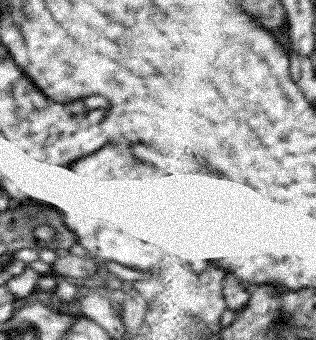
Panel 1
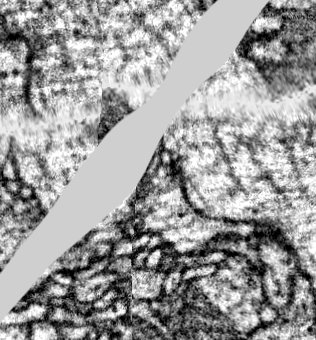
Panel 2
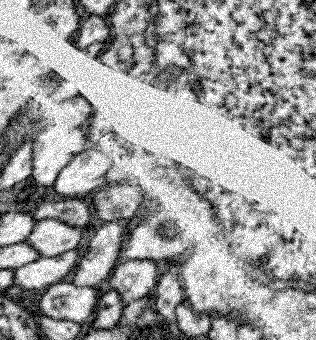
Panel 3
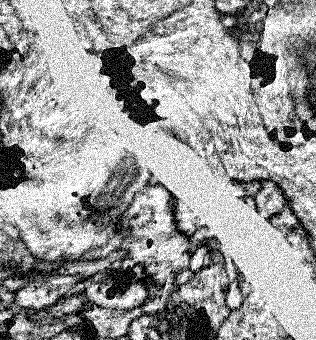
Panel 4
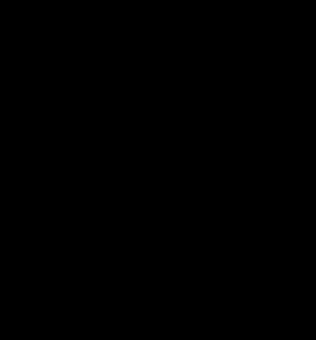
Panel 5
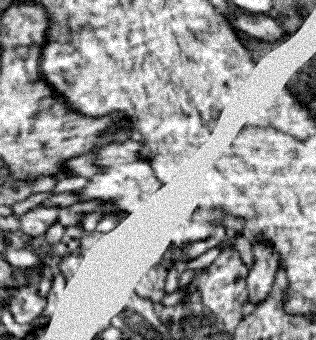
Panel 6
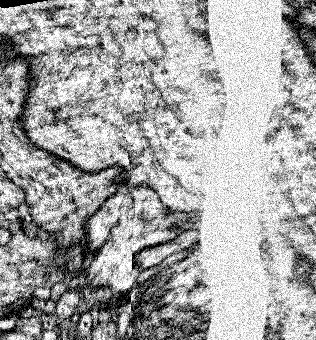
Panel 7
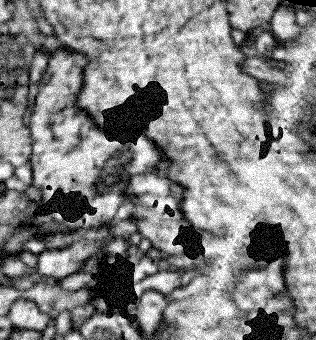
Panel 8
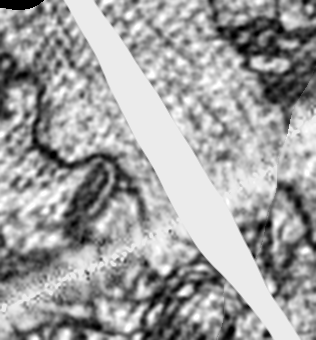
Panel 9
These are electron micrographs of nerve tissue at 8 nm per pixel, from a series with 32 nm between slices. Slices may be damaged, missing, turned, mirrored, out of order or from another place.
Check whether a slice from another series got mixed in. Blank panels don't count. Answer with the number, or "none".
3

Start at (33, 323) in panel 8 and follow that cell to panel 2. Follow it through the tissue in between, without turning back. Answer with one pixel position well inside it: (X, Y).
(45, 334)

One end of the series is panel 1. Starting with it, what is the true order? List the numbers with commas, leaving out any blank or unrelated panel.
1, 7, 6, 2, 9, 4, 8

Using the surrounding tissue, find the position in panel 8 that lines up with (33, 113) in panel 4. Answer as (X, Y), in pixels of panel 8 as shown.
(118, 69)

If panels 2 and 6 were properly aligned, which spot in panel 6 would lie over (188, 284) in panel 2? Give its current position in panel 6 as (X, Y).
(188, 286)

